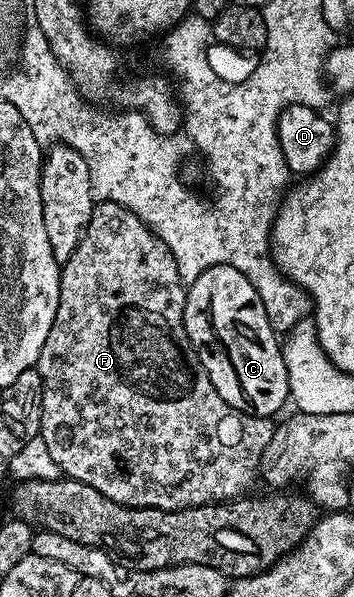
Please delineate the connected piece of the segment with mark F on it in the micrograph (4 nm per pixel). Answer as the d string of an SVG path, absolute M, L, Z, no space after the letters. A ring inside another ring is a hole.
M98 201L98 202L95 202L95 204L94 204L94 212L93 212L93 213L92 213L92 217L91 217L91 218L90 218L90 220L89 220L89 221L88 221L88 225L87 225L87 226L86 226L86 234L85 234L85 235L83 235L83 237L82 237L82 240L81 240L81 241L80 241L80 245L79 245L79 246L78 246L78 248L77 248L77 249L76 249L76 253L72 253L72 257L71 257L71 258L70 258L70 259L69 259L69 260L68 260L68 261L67 261L67 263L64 263L64 264L61 264L61 267L60 267L60 297L59 297L59 298L58 298L58 304L57 304L57 305L56 305L56 317L55 317L55 318L54 318L54 320L53 320L53 321L52 321L52 329L48 329L48 341L44 341L44 349L40 349L40 357L39 357L39 358L38 358L38 362L37 362L37 364L36 364L36 366L37 366L37 369L38 369L38 372L39 372L39 373L40 373L40 377L41 377L41 378L42 378L42 430L41 430L41 432L40 432L40 437L41 437L41 438L42 438L42 440L43 440L43 441L44 441L44 445L48 445L48 453L52 453L52 461L56 461L56 465L57 465L57 466L58 466L58 470L59 470L59 472L61 472L61 474L62 474L62 475L63 475L63 476L65 476L65 478L67 478L67 479L75 479L75 480L76 480L76 481L80 481L80 482L81 482L81 483L83 483L83 484L84 484L84 485L92 485L92 489L96 489L96 490L97 490L97 491L99 491L99 492L100 492L100 493L104 493L104 497L108 497L108 498L109 498L109 499L111 499L111 500L112 500L112 501L116 501L116 502L117 502L117 503L119 503L119 504L120 504L120 505L124 505L124 506L125 506L125 507L151 507L151 508L152 508L152 509L164 509L164 510L165 510L165 511L179 511L179 510L180 510L180 509L184 509L184 508L185 508L185 507L203 507L203 505L204 505L204 504L205 504L205 503L216 503L216 502L219 502L219 501L222 501L222 500L226 500L226 501L229 501L229 500L231 500L231 499L233 499L233 498L235 498L235 497L238 497L238 496L241 496L241 495L242 495L242 494L243 494L243 493L246 493L246 492L249 492L249 491L246 491L246 490L248 490L248 489L249 489L249 487L250 487L250 486L252 486L252 485L253 485L253 483L254 483L254 479L255 479L255 483L256 483L256 476L257 476L257 475L258 475L258 474L259 474L259 471L260 471L260 466L261 466L261 463L262 463L262 454L263 454L263 453L264 453L264 449L268 449L268 441L272 441L272 433L273 433L273 432L274 432L274 428L275 428L275 426L276 426L276 423L275 423L275 420L274 420L274 419L273 419L273 418L270 418L270 417L267 417L267 416L264 416L264 415L255 415L255 414L253 414L253 413L251 413L251 412L250 412L250 411L249 411L249 410L245 410L245 411L237 411L237 409L235 409L235 407L233 407L233 406L232 406L232 405L228 405L228 404L227 404L227 403L226 403L226 402L225 402L225 401L224 401L224 397L220 397L220 393L216 393L216 385L212 385L212 381L211 381L211 380L210 380L210 378L209 378L209 377L208 377L208 373L207 373L207 372L206 372L206 370L205 370L205 369L204 369L204 365L200 365L200 361L199 361L199 360L198 360L198 358L197 358L197 357L196 357L196 353L195 353L195 352L194 352L194 351L193 351L193 350L192 350L192 348L191 348L191 347L190 347L190 342L189 342L189 341L188 341L188 333L187 333L187 332L186 332L186 330L185 330L185 329L184 329L184 305L185 305L185 304L186 304L186 287L185 287L185 286L184 286L184 284L183 284L183 281L182 281L182 278L181 278L181 277L180 277L180 273L179 273L179 272L178 272L178 270L177 270L177 269L176 269L176 261L175 261L175 260L174 260L174 258L173 258L173 257L172 257L172 253L171 253L171 252L170 252L170 250L168 250L168 249L167 249L167 247L165 247L165 245L164 245L164 244L162 244L162 243L161 243L161 241L159 241L159 240L158 240L158 238L157 238L157 237L155 237L155 235L154 235L154 234L152 234L152 233L151 233L151 231L150 231L150 230L148 230L148 229L147 229L147 227L146 227L146 226L145 226L145 225L143 225L143 224L142 224L142 222L141 222L141 221L140 221L140 217L139 217L139 216L138 216L138 215L134 215L134 214L132 214L132 212L131 212L131 211L130 211L130 210L129 210L129 209L127 209L127 207L122 207L122 206L121 206L121 205L119 205L119 203L112 203L112 202L109 202L109 201ZM189 479L190 479L190 487L182 487L182 486L184 486L184 485L185 485L185 483L186 483L186 482L188 482L188 481L189 481Z

